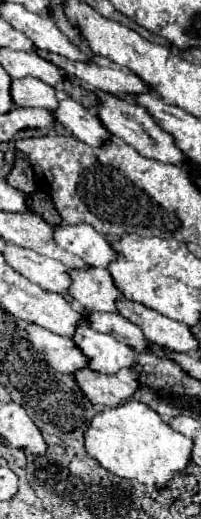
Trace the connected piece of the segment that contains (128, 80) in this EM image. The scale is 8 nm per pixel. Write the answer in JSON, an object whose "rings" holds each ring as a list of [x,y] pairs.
{"rings":[[[38,51],[38,55],[46,57],[58,69],[62,69],[68,77],[78,79],[82,85],[86,85],[88,89],[94,89],[94,91],[110,93],[116,97],[140,95],[140,93],[150,91],[148,85],[144,85],[144,81],[140,81],[140,77],[136,77],[136,73],[132,73],[130,69],[124,69],[124,67],[114,67],[114,65],[104,65],[104,63],[94,63],[94,61],[78,63],[78,61],[70,61],[66,57],[46,53],[46,51]]]}

